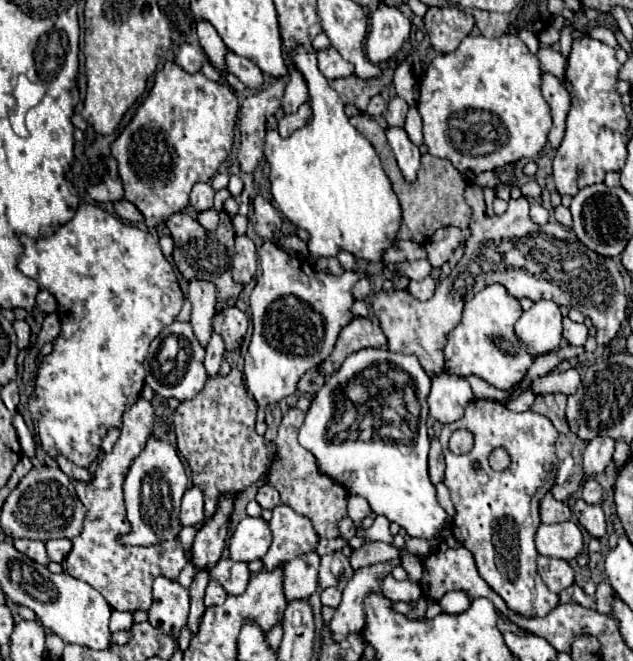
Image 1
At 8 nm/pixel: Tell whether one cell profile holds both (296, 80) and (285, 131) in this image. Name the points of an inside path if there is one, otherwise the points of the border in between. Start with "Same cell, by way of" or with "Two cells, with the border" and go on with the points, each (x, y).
Two cells, with the border (284, 114), (296, 113), (300, 106), (309, 101)

